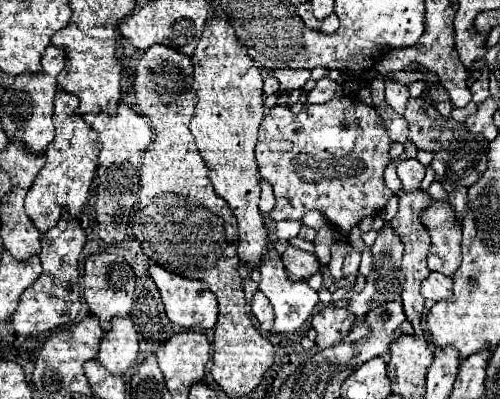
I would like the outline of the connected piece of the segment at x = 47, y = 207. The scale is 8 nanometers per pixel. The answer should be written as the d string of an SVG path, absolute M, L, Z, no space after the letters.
M57 92L55 96L55 114L53 114L53 122L55 122L55 140L49 144L49 148L45 150L45 166L41 168L41 172L37 174L33 186L29 188L27 196L25 196L25 210L27 216L33 220L33 224L37 226L39 232L47 232L51 230L59 218L63 208L73 216L79 218L97 170L97 154L99 154L99 140L95 136L95 132L91 130L89 124L85 124L85 120L75 114L77 112L77 96L67 94L67 92Z

